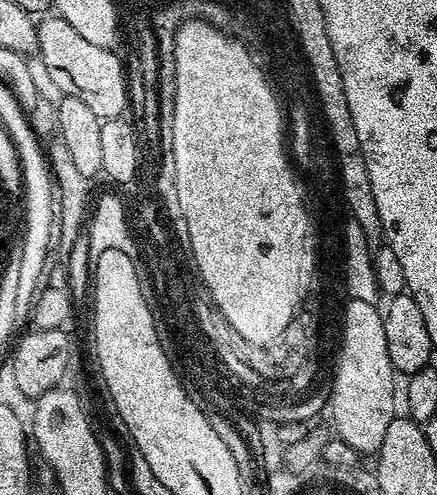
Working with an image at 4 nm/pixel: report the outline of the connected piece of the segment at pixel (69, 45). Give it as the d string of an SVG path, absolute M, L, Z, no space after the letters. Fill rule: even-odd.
M47 16L38 23L37 58L49 72L49 80L53 80L56 91L78 98L101 120L120 117L127 106L127 98L129 106L129 78L123 75L123 62L115 53L114 49L89 44L89 40L84 40L61 17Z

